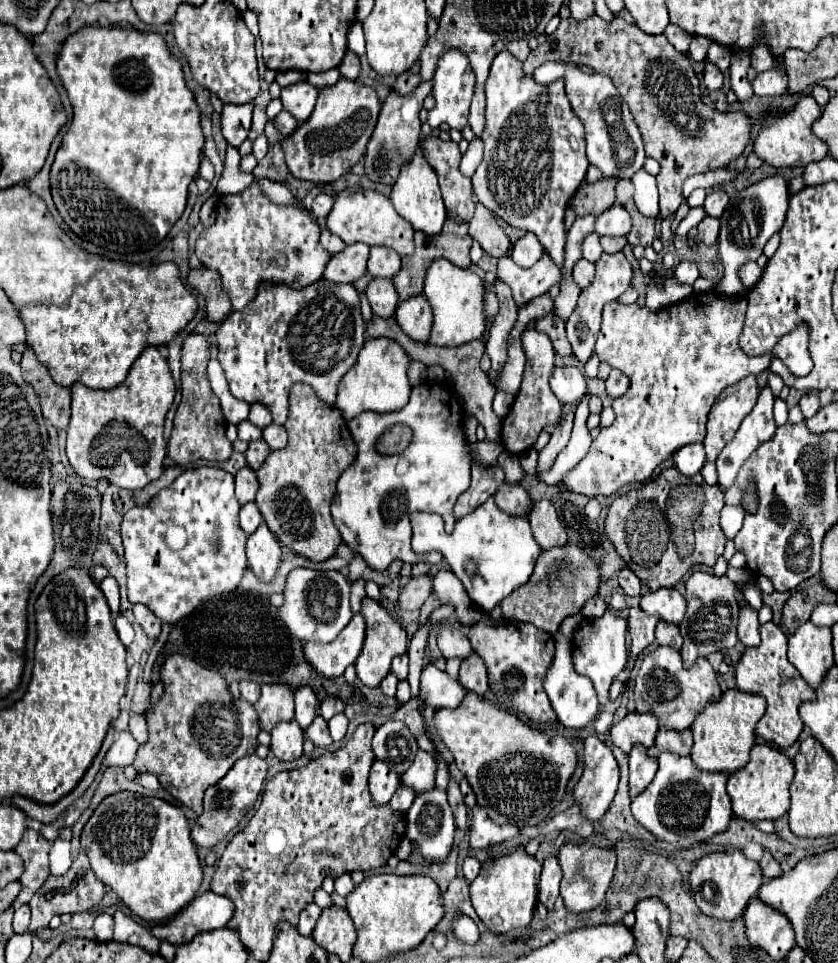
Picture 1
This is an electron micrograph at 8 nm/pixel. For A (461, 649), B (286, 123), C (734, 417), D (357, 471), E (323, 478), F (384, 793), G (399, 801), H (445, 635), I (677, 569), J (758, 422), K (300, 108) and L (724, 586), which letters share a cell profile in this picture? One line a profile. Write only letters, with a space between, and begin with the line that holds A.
A H
B
C
D
E
F
G
I
J
K
L

